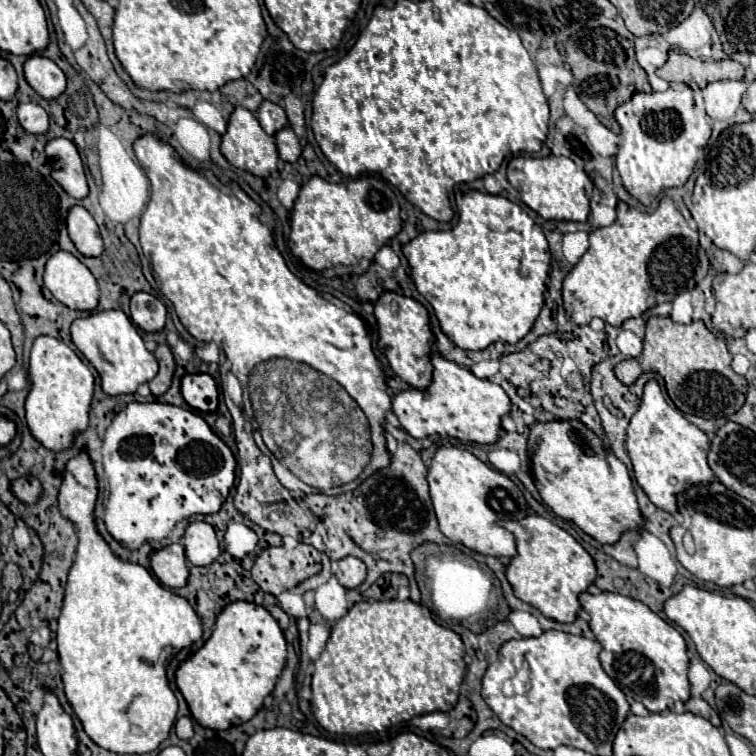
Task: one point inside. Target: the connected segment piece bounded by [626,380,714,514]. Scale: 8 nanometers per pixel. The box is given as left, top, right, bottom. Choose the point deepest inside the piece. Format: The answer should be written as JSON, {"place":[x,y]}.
{"place":[668,453]}

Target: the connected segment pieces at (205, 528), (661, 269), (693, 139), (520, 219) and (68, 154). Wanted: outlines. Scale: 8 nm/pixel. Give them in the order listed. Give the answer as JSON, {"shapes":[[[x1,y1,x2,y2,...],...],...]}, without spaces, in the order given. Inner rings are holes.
{"shapes":[[[208,522,188,524,184,538,182,538,182,544,186,548,188,562,194,566,208,566,220,554,214,528]],[[664,196,652,214,638,212,624,202,618,202,616,212,618,218,612,226,590,232,590,248,564,280,564,310,574,324,588,324,594,316,598,316,606,324,622,326,624,320,638,318,656,304,672,302,682,288,690,286,690,280,698,268,698,232,690,230,684,216,676,210,672,198]],[[670,86,666,92,636,92,628,102,616,108,616,120,622,128,616,170,624,188,642,204,650,204,662,190,684,186,690,178,698,152,710,140,708,114,696,106,690,86]],[[456,188,456,200,458,200,458,210,460,210,460,220,452,230,446,232,422,232,418,234,414,240,410,240,408,244,402,246,404,256,410,262,412,268,412,280,416,284,416,290,432,304,436,318,440,320,440,326,444,330,444,334,460,348,466,350,486,350,490,344,494,342,508,342,508,344,516,344,518,340,522,340,532,328,534,322,544,306,544,292,546,292,546,280,548,280,548,270,550,270,550,262,552,262,552,254,546,242,546,236,542,232,542,228,514,202,510,202,508,198,502,196,494,196,494,194,484,194,478,190,470,190,470,188]],[[52,138,46,144,46,156,60,164,58,170,52,170,52,178,74,198,84,198,88,194,88,184,84,176,82,158,78,148,68,138]]]}

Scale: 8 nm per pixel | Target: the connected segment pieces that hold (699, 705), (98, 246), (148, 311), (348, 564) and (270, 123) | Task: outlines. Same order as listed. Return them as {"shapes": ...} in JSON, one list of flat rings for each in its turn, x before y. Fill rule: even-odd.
{"shapes":[[[692,696,692,698,684,704,684,708,686,708,688,712,696,714,696,716,702,716,702,718,710,720,716,728,720,728,720,726,722,726,722,720,720,720,718,712,716,712,716,710,714,710,706,700,702,700,700,696]],[[78,204,72,206,68,210,66,228,68,228,70,240,76,244,80,254,84,254,84,256,100,256,102,254,104,244,102,244,102,238,98,232,98,224,86,208,82,208]],[[136,292,130,300,130,318,146,332,158,332,166,324,166,306,148,292]],[[346,556,338,562,336,578,344,588,358,588,366,578,366,564,354,556]],[[264,100,260,104,256,116,258,116,258,122,266,130,268,136,274,136,278,130,282,130,282,128,288,126,288,118,286,118,284,110,278,104,268,102,268,100]]]}

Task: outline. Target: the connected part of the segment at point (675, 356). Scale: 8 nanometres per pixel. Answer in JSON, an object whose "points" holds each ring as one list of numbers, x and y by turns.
{"points":[[652,316,646,322,644,350,640,358,618,362,614,372,622,384,634,384,642,372,656,372,664,378,668,396,686,414,702,418,728,418,744,406,746,378,730,368,732,356,722,338,716,338,704,322,676,324,670,318]]}

